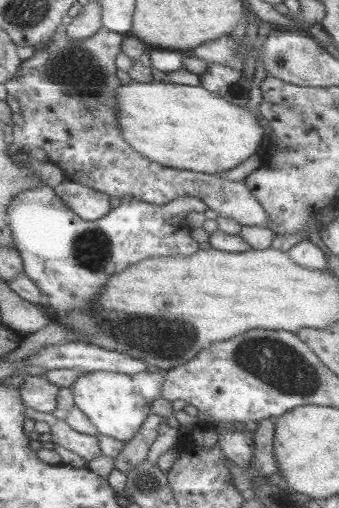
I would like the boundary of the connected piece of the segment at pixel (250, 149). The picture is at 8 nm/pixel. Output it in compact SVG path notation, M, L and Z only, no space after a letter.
M138 82L126 84L121 95L121 119L126 141L144 155L170 167L188 169L204 173L218 174L240 167L256 155L262 147L266 129L258 119L257 111L249 111L246 106L239 106L220 94L210 91L202 85L175 84L164 82Z

